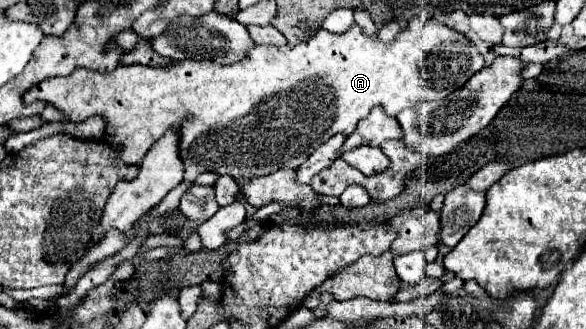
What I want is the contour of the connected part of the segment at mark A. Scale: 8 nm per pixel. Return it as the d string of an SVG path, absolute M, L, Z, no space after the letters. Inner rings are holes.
M415 16L407 28L403 28L393 44L383 44L377 34L367 38L361 34L359 26L353 24L345 34L337 36L327 30L319 30L313 38L297 44L295 48L289 46L255 46L247 58L237 64L217 64L207 60L179 60L169 62L167 66L117 66L113 72L93 72L87 68L75 68L69 76L47 78L27 90L23 102L31 104L35 100L43 100L55 106L63 114L63 122L85 122L87 118L101 116L105 120L103 142L109 146L121 146L119 158L125 164L141 164L147 150L157 142L169 128L179 128L179 156L183 158L185 166L185 180L169 192L157 208L151 210L147 218L143 218L141 230L133 240L125 244L121 252L99 260L93 270L89 270L77 286L59 298L51 310L55 312L71 312L73 304L77 304L87 290L103 284L115 268L123 262L133 258L139 248L149 238L149 224L163 216L169 210L179 206L179 198L183 192L193 184L193 180L203 172L215 172L219 176L231 176L233 180L247 180L255 176L267 176L277 168L295 168L315 146L327 142L333 134L351 134L361 118L365 118L371 108L381 106L387 116L395 116L405 108L415 106L421 100L441 100L447 94L459 90L475 72L483 68L485 60L475 50L473 42L467 40L463 34L433 22L425 20L423 16Z

